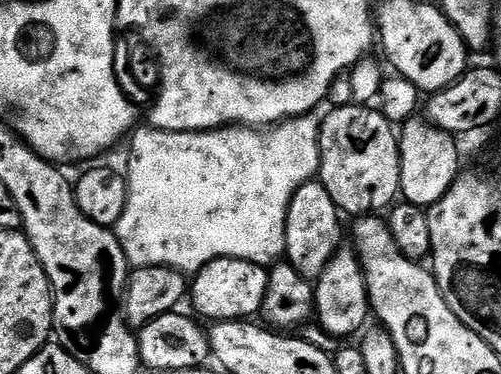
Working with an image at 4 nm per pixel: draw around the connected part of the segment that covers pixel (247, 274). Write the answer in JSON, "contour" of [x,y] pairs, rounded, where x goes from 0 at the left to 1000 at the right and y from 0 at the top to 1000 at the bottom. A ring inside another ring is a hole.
{"contour":[[[427,687],[387,733],[381,805],[393,834],[419,853],[501,853],[523,829],[533,786],[535,722],[523,706],[473,687]]]}

